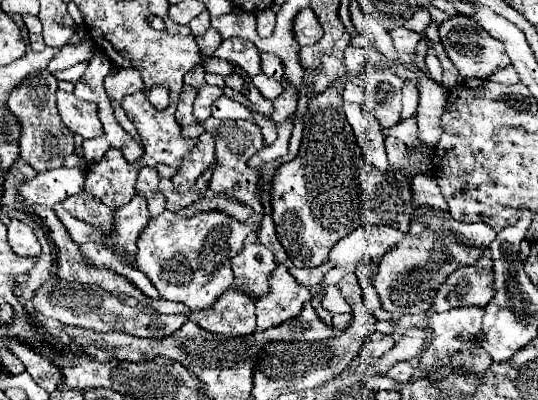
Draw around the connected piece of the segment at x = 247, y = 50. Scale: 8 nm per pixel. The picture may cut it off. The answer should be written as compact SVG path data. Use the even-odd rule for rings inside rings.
M228 38L222 40L220 48L214 52L214 56L222 58L222 60L230 60L238 66L242 66L248 76L256 76L262 72L260 68L260 52L254 48L254 42L246 40L246 38Z

